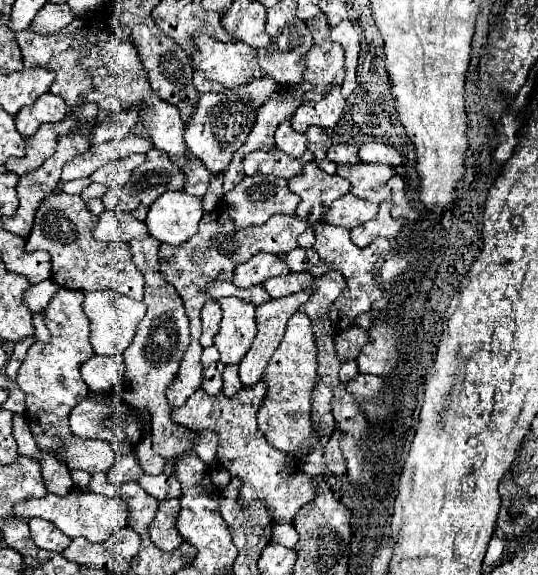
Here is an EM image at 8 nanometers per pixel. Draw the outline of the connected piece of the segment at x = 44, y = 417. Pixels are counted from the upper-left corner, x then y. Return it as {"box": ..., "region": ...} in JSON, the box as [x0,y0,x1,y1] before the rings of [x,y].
{"box":[17,288,117,474],"region":[[[59,288],[59,292],[51,298],[49,306],[45,308],[45,324],[51,332],[51,340],[49,344],[33,344],[27,350],[27,356],[19,368],[17,386],[25,392],[25,420],[39,450],[49,450],[49,454],[61,458],[67,470],[85,470],[95,474],[109,472],[117,460],[117,452],[113,450],[111,442],[73,438],[73,434],[69,434],[69,414],[89,394],[79,368],[93,356],[93,348],[89,344],[89,320],[81,310],[81,300],[81,290],[67,288]]]}

